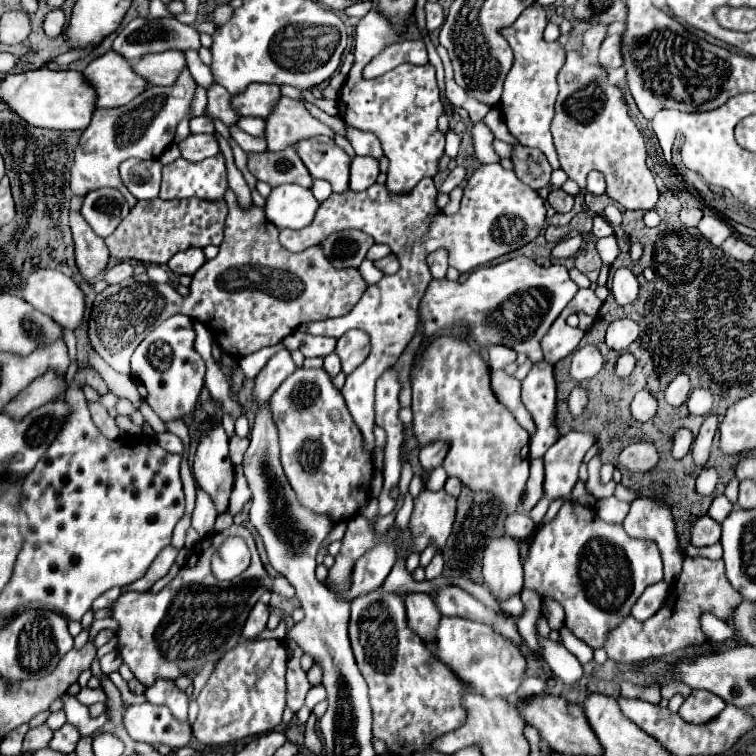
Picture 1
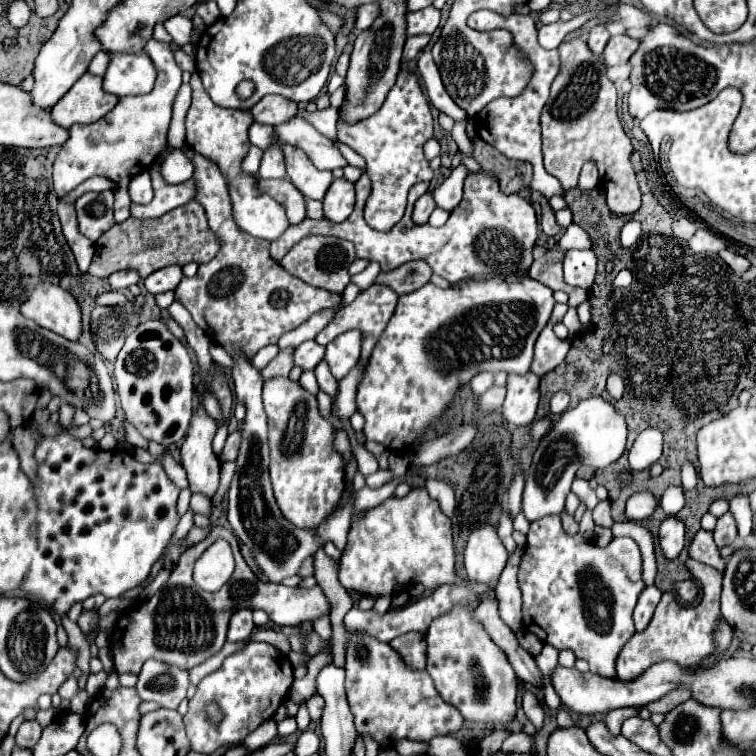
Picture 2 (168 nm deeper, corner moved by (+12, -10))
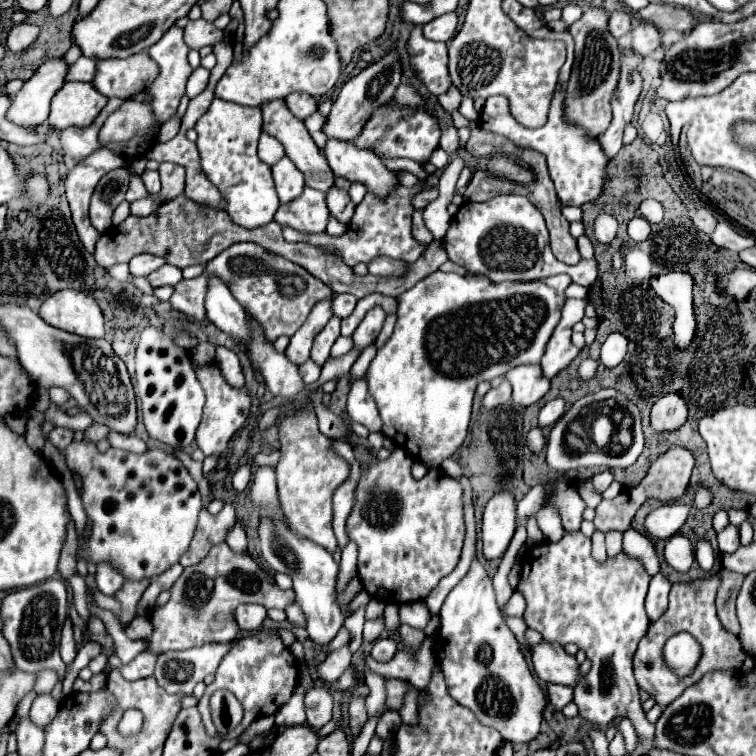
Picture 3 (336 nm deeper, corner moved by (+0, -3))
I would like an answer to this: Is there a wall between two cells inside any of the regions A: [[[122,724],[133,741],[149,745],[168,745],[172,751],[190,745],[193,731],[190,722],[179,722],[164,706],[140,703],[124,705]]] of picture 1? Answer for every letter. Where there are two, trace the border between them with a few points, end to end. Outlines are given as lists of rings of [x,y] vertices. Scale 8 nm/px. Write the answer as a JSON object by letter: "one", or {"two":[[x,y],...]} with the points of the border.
{"A":"one"}

